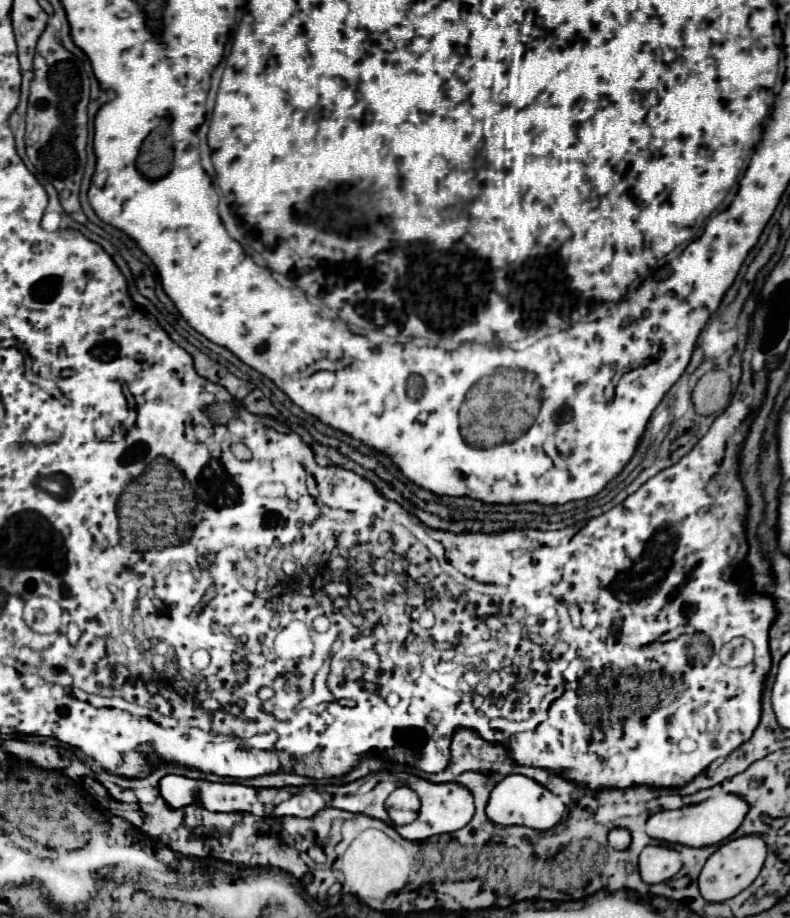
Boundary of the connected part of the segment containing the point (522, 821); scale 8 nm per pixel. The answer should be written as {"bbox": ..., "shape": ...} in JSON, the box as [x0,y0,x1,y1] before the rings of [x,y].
{"bbox":[490,775,564,829],"shape":[[[524,775],[504,777],[504,780],[495,785],[494,796],[490,796],[490,820],[506,827],[523,825],[532,829],[550,829],[560,821],[562,813],[564,803],[560,801],[560,797]]]}

